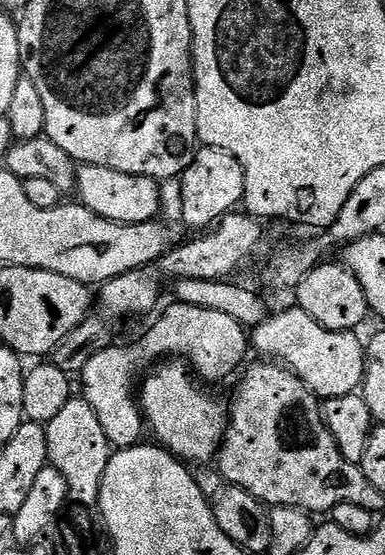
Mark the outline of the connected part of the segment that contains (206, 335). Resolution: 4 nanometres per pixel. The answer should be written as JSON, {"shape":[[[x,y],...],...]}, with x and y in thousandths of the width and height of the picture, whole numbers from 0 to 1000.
{"shape":[[[460,542],[444,546],[444,553],[340,625],[273,625],[213,659],[210,710],[229,730],[239,730],[249,759],[260,759],[270,771],[270,787],[281,787],[288,807],[361,804],[369,769],[374,777],[374,750],[353,717],[353,685],[413,650],[444,643],[481,650],[517,685],[538,683],[545,690],[592,681],[618,659],[626,663],[642,652],[642,591],[603,578],[603,571],[582,564],[551,564],[551,557],[509,557],[509,550],[478,550]]]}

